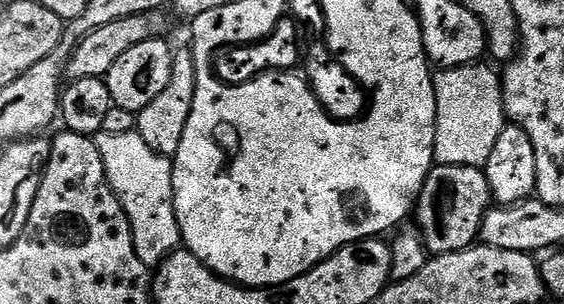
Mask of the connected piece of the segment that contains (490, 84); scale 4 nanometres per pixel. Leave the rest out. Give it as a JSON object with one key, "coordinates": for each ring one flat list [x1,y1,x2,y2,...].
{"coordinates":[[485,63,442,69,433,78,437,104,437,134,435,135,436,164,475,165,484,167,495,139,506,127,505,104,501,94,501,78]]}

